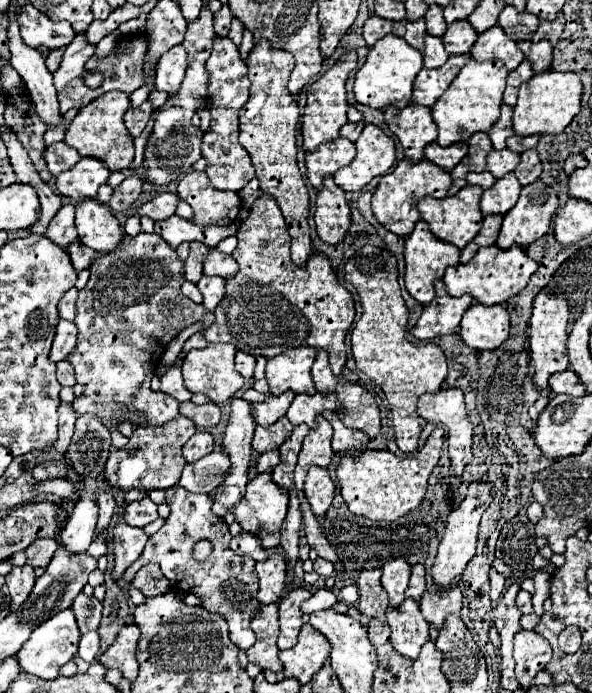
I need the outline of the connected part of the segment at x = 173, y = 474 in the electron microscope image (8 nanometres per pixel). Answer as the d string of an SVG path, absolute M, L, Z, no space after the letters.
M175 416L175 420L170 420L159 427L135 428L135 432L129 436L129 442L123 448L111 452L107 466L103 470L103 480L113 490L123 490L123 492L129 492L133 488L145 492L173 488L181 478L183 466L187 464L181 448L193 434L195 434L195 424L185 416Z

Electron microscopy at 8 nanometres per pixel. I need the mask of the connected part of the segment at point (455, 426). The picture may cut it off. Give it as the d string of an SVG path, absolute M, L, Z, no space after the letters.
M445 388L435 394L423 394L417 404L417 414L427 422L445 426L451 470L459 476L471 462L471 436L473 426L469 422L463 392L459 388Z

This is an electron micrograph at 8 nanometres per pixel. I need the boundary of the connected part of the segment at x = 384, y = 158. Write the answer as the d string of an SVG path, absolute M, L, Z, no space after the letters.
M367 124L363 128L355 146L355 160L333 174L335 184L343 192L359 192L375 176L385 174L395 162L395 140L373 124Z

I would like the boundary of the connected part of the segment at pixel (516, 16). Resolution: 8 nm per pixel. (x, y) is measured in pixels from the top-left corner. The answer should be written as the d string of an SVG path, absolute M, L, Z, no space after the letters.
M507 6L501 16L499 16L499 26L505 30L505 34L515 40L531 40L537 26L539 26L539 18L529 14L529 12L515 12L511 6Z

